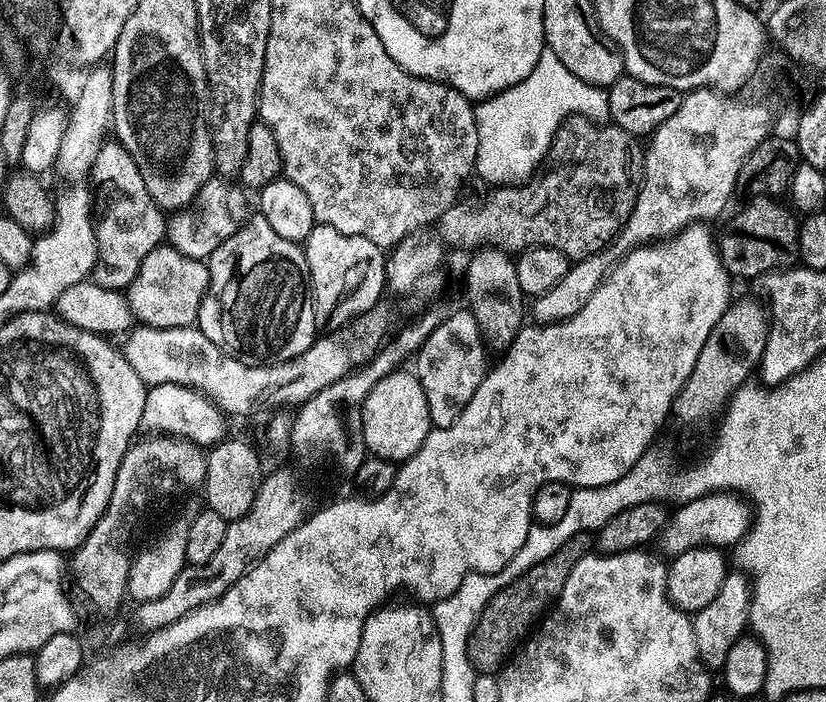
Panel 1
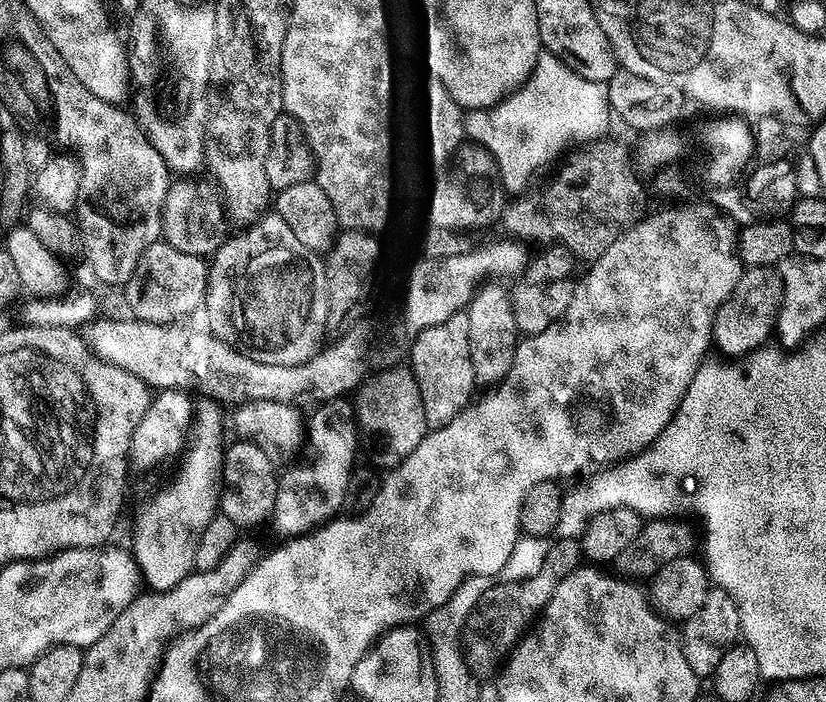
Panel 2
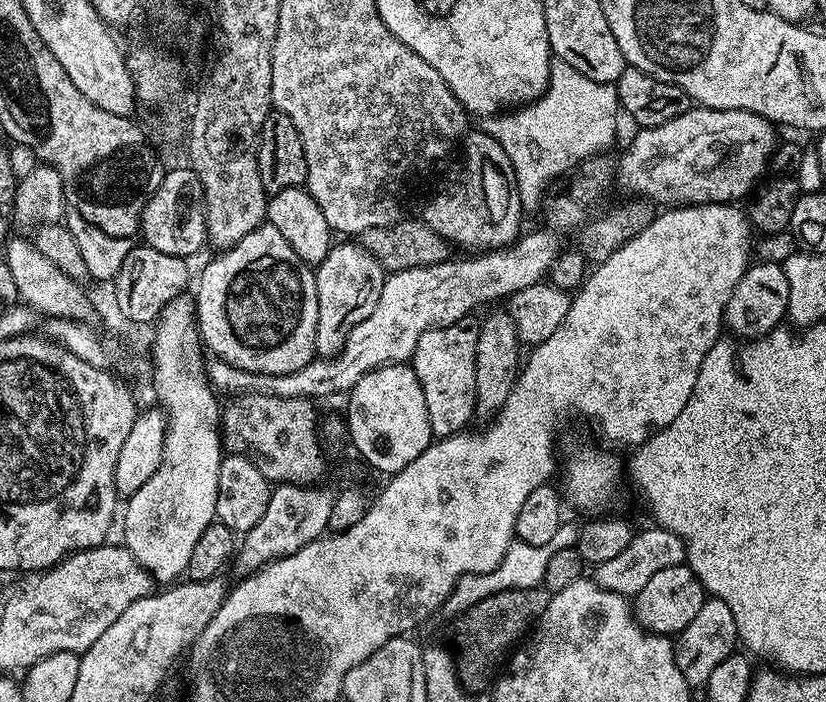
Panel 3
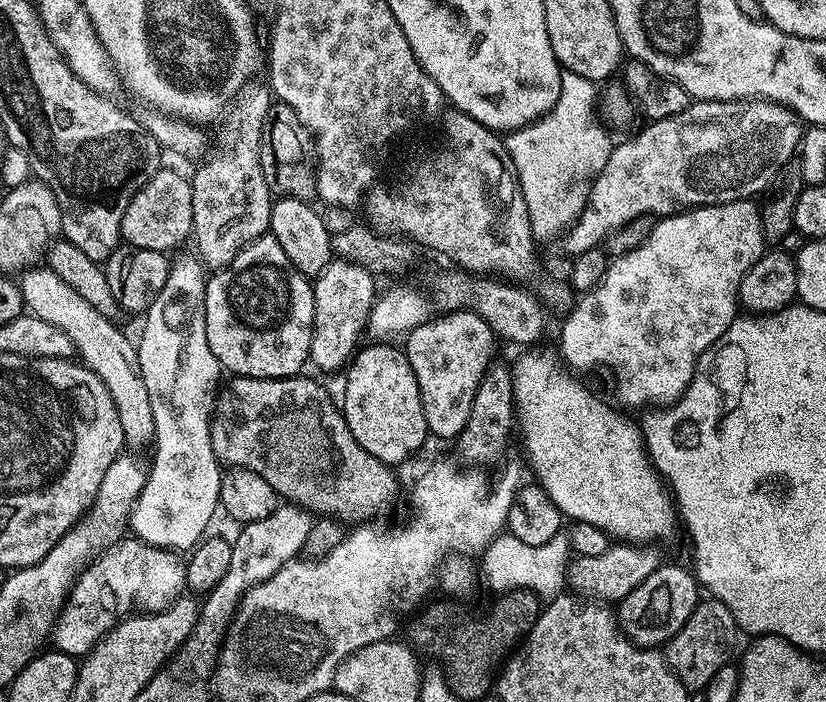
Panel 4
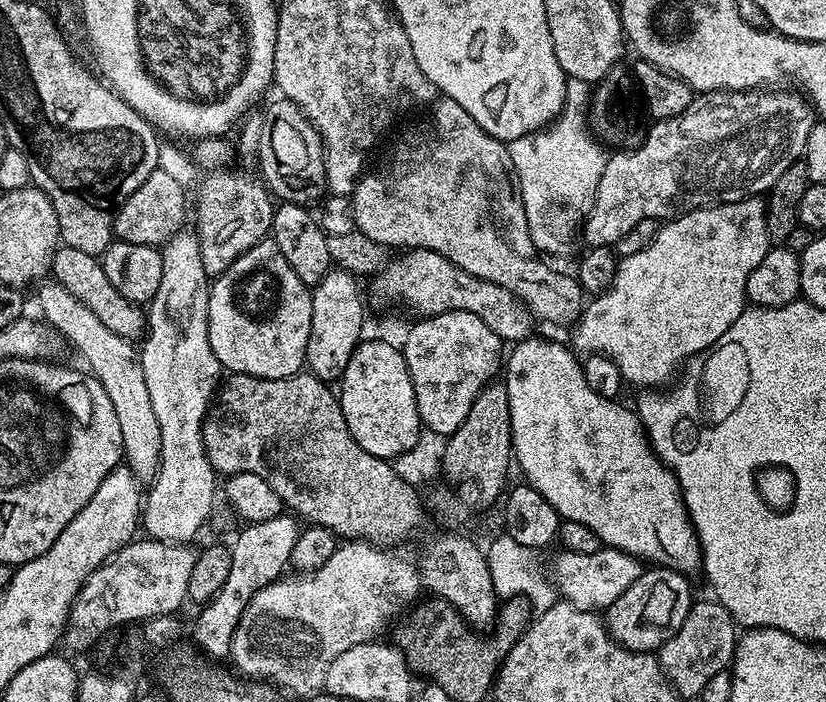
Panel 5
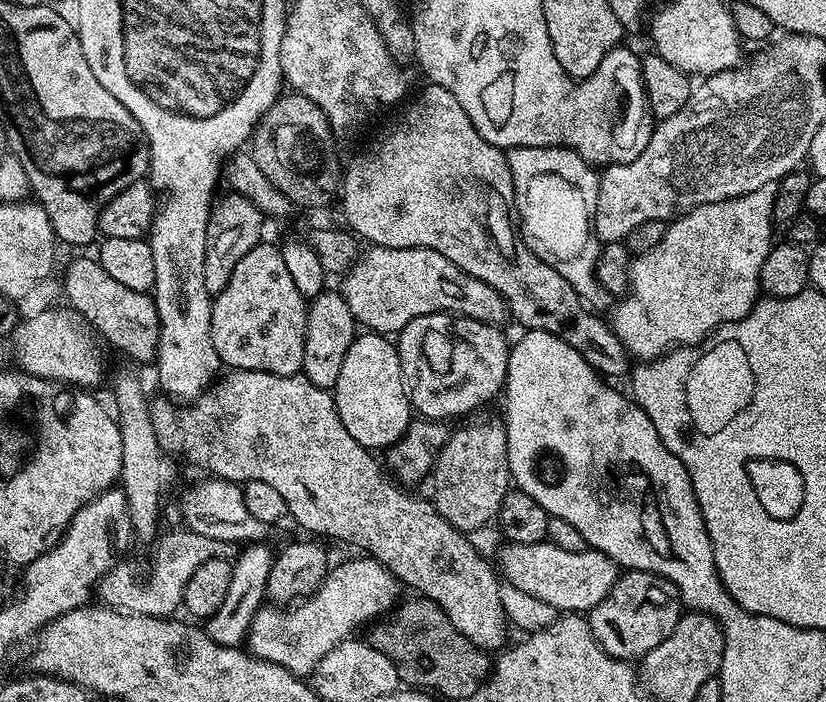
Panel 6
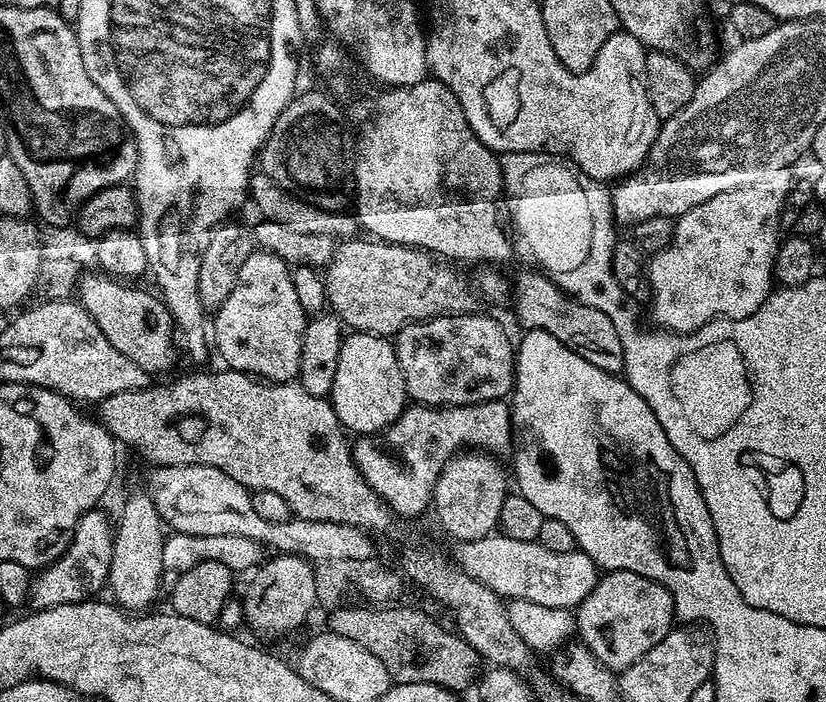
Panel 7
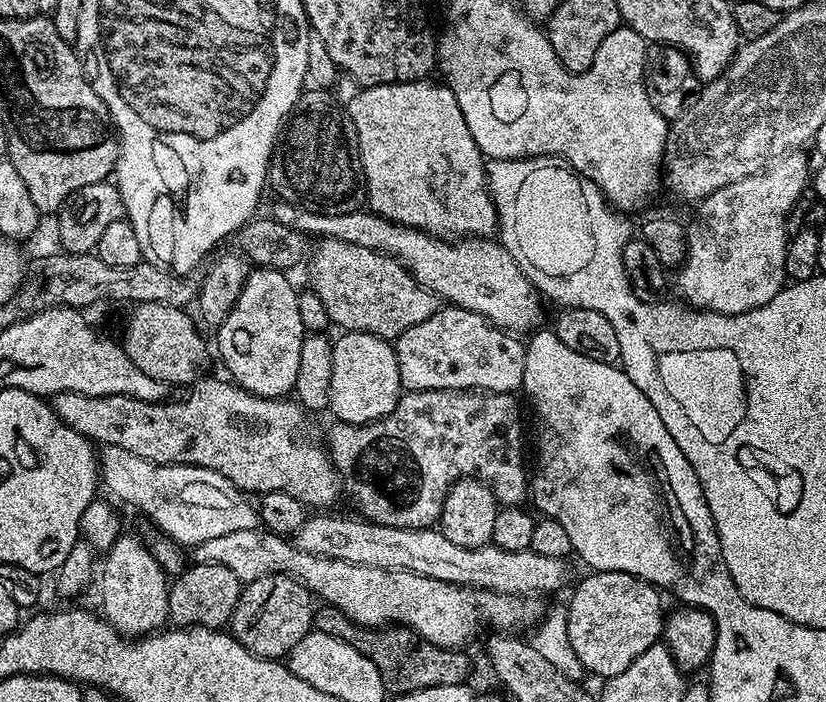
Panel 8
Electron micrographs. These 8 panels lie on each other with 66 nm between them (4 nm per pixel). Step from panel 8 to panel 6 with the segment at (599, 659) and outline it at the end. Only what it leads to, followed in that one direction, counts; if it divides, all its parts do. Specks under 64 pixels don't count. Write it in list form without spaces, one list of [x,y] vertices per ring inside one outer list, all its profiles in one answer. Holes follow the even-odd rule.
[[[628,570],[617,579],[610,594],[587,613],[586,619],[594,638],[608,656],[636,662],[654,650],[658,642],[670,638],[681,615],[680,591],[674,582],[658,574]]]

